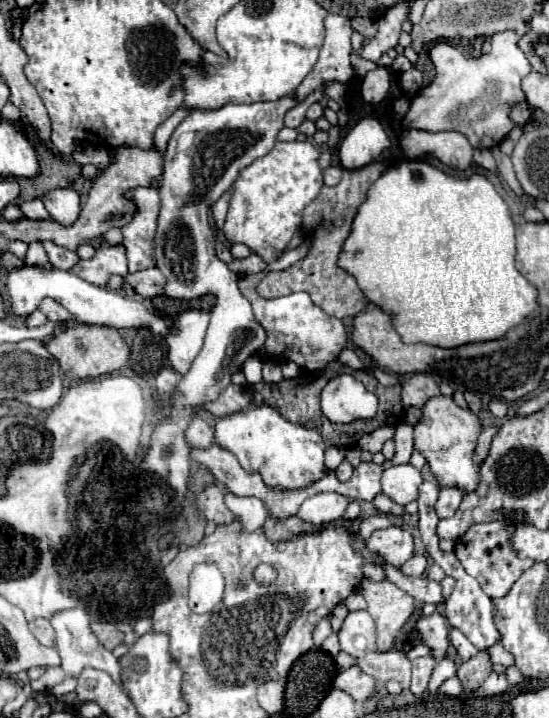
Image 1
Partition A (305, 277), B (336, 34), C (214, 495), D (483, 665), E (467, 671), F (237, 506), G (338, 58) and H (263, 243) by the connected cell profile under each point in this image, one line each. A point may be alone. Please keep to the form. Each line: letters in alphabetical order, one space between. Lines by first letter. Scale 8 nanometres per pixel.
A
B G
C
D E
F
H

